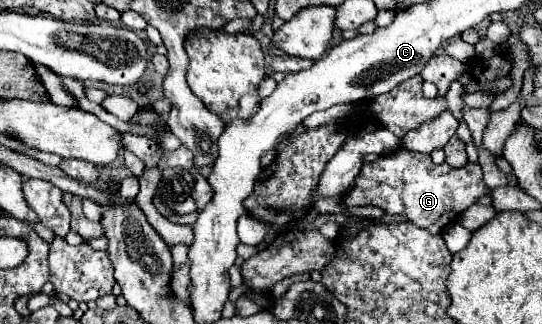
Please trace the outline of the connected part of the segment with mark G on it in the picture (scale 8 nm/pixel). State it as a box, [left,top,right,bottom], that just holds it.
[344,148,490,234]

